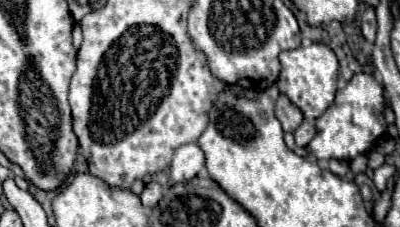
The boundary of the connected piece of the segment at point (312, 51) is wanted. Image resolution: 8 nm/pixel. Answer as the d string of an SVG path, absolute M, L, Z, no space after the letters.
M309 43L293 51L283 51L279 55L279 61L281 61L281 75L277 81L279 91L285 93L303 111L307 119L317 119L319 115L323 115L323 111L333 103L337 91L339 65L335 53L323 43Z

